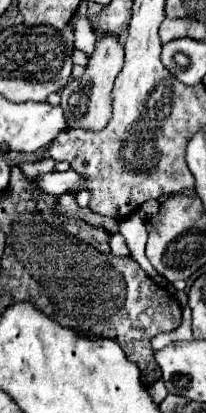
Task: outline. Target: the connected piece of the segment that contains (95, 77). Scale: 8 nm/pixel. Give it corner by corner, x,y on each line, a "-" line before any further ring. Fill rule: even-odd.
100,36
96,44
96,52
90,56
90,62
86,66
86,72
82,80
72,80
64,90
62,90
62,108
66,114
68,128
82,128
82,130
102,130
110,118
112,118
112,86
122,70
124,62
124,48
114,36

